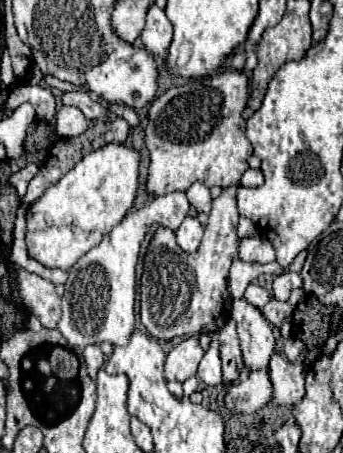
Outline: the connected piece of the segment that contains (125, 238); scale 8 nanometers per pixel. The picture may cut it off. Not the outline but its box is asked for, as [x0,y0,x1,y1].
[56,183,212,347]

